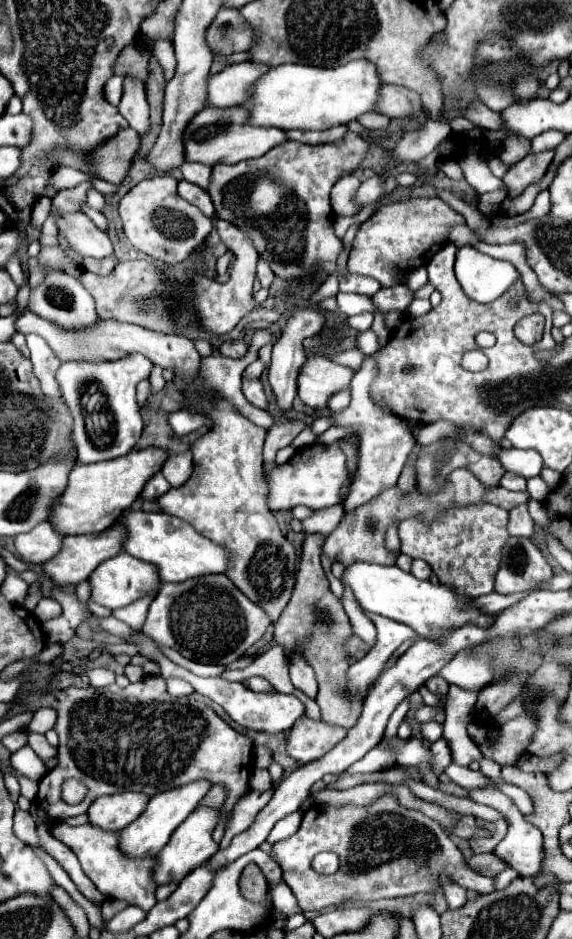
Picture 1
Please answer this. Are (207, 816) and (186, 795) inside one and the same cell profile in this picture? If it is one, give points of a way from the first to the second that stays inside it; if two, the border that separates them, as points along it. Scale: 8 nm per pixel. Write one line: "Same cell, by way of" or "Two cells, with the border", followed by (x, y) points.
Two cells, with the border (155, 857), (168, 844), (168, 841), (173, 837), (174, 831), (199, 806)

